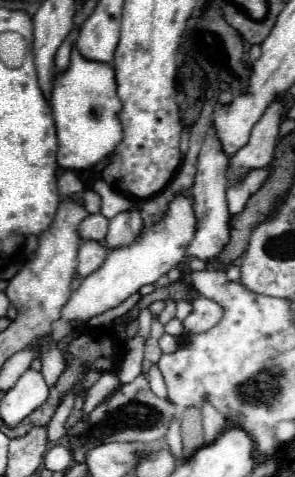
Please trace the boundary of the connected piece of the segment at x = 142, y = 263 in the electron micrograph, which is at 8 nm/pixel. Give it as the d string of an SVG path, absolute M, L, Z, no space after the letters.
M180 196L180 200L172 200L168 206L166 218L160 224L154 224L150 230L142 232L134 244L128 248L116 248L108 252L104 264L86 276L80 284L80 288L72 294L68 304L64 306L62 318L56 320L52 326L54 334L52 340L64 338L72 330L72 322L76 320L90 320L92 316L98 316L120 302L124 302L130 294L138 292L140 286L146 284L156 284L156 280L164 274L168 274L172 268L178 268L184 260L184 244L192 240L192 228L194 228L194 216L192 216L192 200L188 196Z

